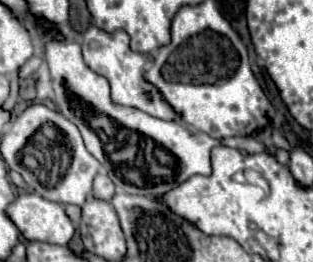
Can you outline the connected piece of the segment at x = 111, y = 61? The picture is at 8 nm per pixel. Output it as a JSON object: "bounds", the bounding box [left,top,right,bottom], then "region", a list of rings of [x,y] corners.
{"bounds":[83,23,179,119],"region":[[[91,23],[87,27],[87,31],[83,33],[83,59],[85,59],[87,67],[91,67],[95,73],[103,75],[111,83],[111,99],[117,105],[135,107],[135,109],[141,109],[159,119],[179,119],[175,115],[175,111],[171,111],[171,107],[167,107],[167,103],[163,103],[163,99],[159,99],[159,91],[155,91],[155,87],[151,87],[151,83],[147,83],[143,79],[145,57],[141,53],[133,53],[129,49],[129,35],[123,29],[119,29],[115,33],[107,33],[107,31],[99,29],[95,23]]]}

